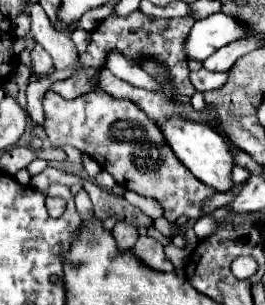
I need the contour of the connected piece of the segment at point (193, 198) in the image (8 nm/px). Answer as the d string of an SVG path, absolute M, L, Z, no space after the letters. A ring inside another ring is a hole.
M91 90L75 100L65 100L55 92L43 96L45 132L53 146L75 146L91 156L103 170L107 170L117 184L143 196L153 196L165 208L165 218L175 222L179 216L199 218L201 206L217 190L203 186L181 162L159 134L157 124L147 118L129 100L119 100L103 90Z

